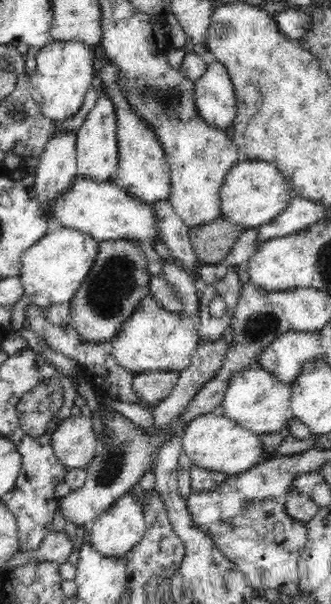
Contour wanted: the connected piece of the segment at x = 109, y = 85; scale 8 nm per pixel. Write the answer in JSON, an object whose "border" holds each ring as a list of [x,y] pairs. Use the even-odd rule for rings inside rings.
{"border":[[[107,62],[99,71],[97,81],[102,95],[109,98],[115,107],[119,158],[116,168],[117,176],[113,182],[134,197],[153,204],[165,200],[169,196],[171,188],[170,166],[153,127],[145,125],[143,119],[131,109],[129,101],[121,92],[119,74],[117,66]]]}

